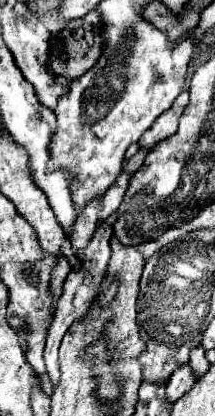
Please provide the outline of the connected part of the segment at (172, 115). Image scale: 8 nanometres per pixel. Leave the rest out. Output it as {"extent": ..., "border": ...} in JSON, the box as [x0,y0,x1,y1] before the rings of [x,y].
{"extent":[139,89,189,147],"border":[[[183,89],[179,93],[179,97],[173,101],[173,105],[165,113],[161,113],[161,117],[157,117],[157,121],[151,125],[151,129],[147,129],[147,133],[139,139],[139,145],[141,147],[153,147],[163,137],[173,135],[177,131],[177,121],[179,121],[179,115],[183,113],[187,101],[189,101],[189,91]]]}

